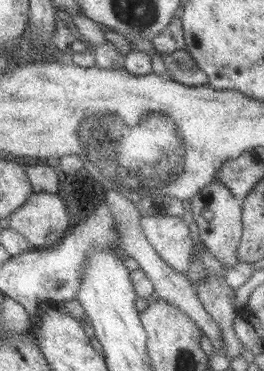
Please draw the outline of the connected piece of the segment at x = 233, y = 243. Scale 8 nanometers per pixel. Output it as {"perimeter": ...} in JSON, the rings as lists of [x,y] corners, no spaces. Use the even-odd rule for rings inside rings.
{"perimeter":[[[213,180],[192,198],[192,212],[193,220],[198,224],[203,245],[217,261],[223,263],[221,266],[225,272],[229,271],[231,266],[239,265],[237,251],[243,232],[241,201],[238,201],[224,184]]]}

